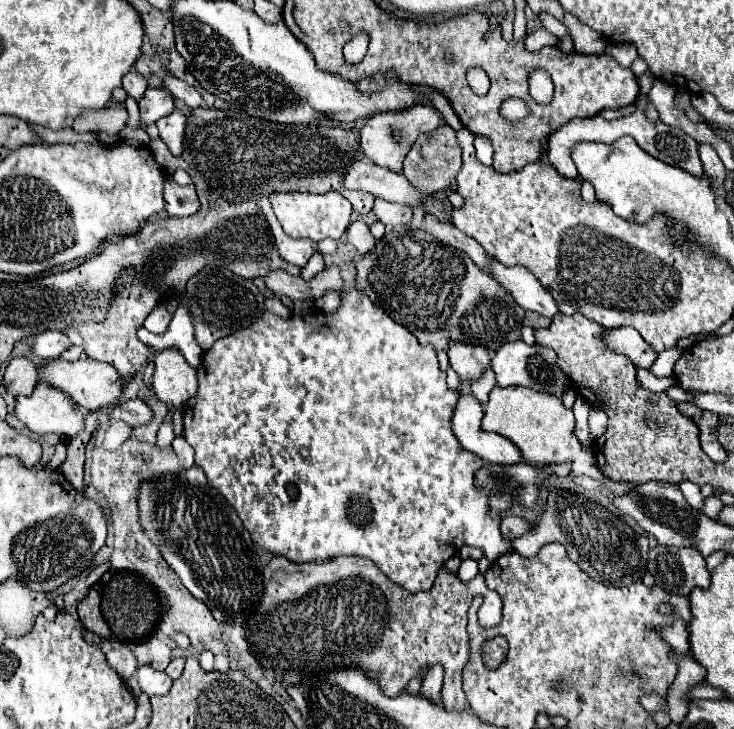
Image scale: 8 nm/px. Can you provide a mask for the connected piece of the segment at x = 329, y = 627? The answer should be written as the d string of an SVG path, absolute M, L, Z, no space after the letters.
M282 555L272 557L264 569L264 599L260 601L256 615L248 619L248 643L260 663L272 663L276 667L276 681L282 685L294 685L304 681L310 673L324 669L338 669L346 665L358 665L378 679L382 691L390 697L402 693L412 677L420 671L426 673L432 665L444 665L442 703L452 709L468 709L466 695L462 691L462 667L468 663L468 633L466 613L476 593L484 591L484 575L478 573L468 583L462 583L458 575L446 567L438 571L438 577L430 591L408 593L394 581L390 581L370 559L364 557L336 557L330 561L292 563Z

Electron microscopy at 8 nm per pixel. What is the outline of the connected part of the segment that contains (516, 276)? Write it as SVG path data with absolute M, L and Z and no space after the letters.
M490 259L486 273L490 273L492 279L500 287L504 287L514 297L514 301L526 311L536 311L546 317L554 317L558 313L554 297L540 285L540 281L524 265L508 267L498 259Z

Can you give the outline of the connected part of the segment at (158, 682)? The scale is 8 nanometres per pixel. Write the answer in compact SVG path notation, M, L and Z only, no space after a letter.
M142 665L138 667L138 683L144 693L154 697L154 695L164 695L170 689L172 679L164 671L154 671L152 667Z

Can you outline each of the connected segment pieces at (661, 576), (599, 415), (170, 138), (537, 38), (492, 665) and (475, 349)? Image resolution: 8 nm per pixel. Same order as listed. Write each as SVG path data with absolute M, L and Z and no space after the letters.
M652 547L648 553L648 571L654 575L658 587L676 595L690 595L694 587L710 585L706 561L694 547Z
M596 407L591 408L588 417L588 425L592 439L598 439L598 437L606 431L607 420L607 415L603 410Z
M176 109L170 115L166 115L166 117L162 117L162 119L156 121L156 125L160 129L160 139L164 143L168 143L168 147L170 147L170 151L174 155L180 155L180 151L182 151L184 123L186 123L186 117L182 115L180 109Z
M538 29L530 35L526 35L526 49L528 51L538 51L546 45L556 45L556 43L558 43L558 39L552 33L548 33L546 29Z
M496 636L494 639L488 639L484 643L484 663L488 669L496 669L504 659L506 659L506 653L508 653L508 641L503 636Z
M464 341L450 343L448 357L452 369L460 375L460 379L468 379L468 381L474 381L490 365L490 355L486 347L470 345Z

